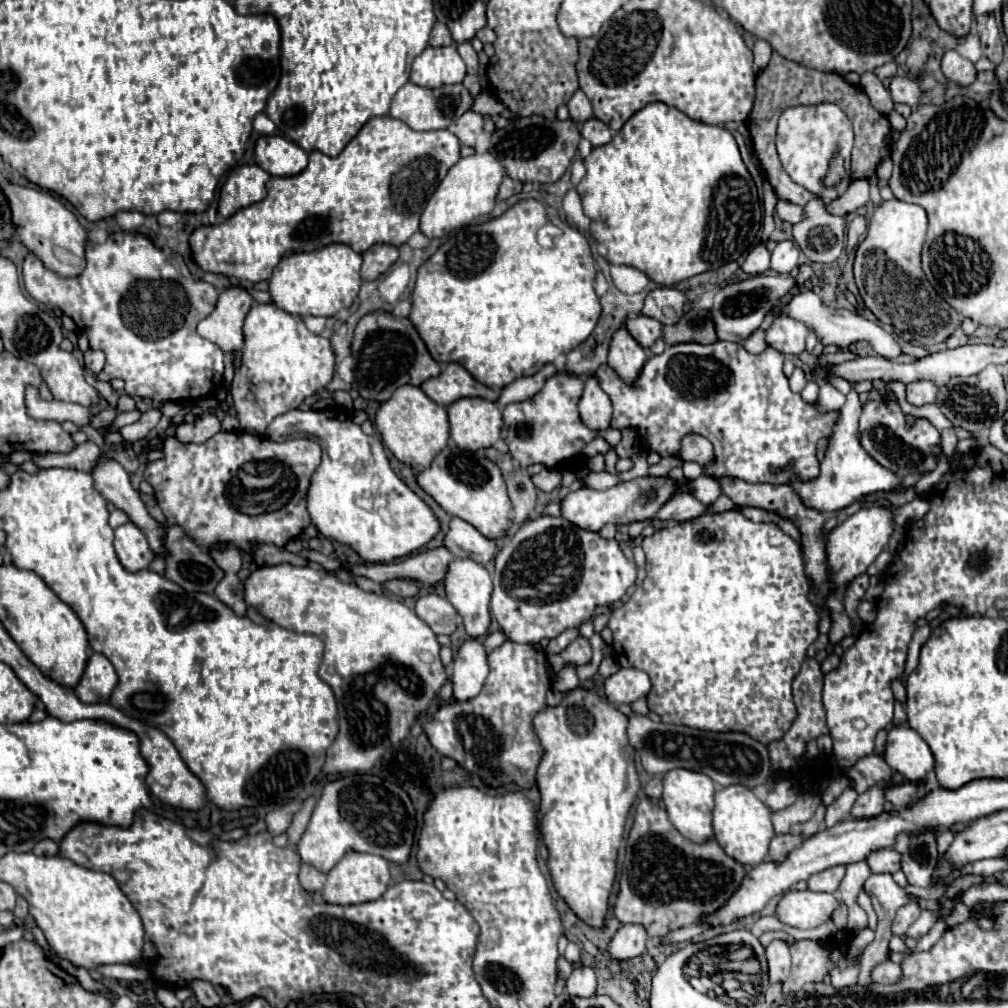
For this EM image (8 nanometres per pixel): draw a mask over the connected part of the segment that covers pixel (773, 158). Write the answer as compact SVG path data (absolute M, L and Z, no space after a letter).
M772 52L768 66L762 72L758 72L758 76L756 76L756 102L754 102L754 108L752 108L746 124L748 124L748 130L750 130L752 142L754 142L754 152L760 158L760 164L762 164L766 176L768 176L768 182L772 184L776 196L780 200L800 204L800 206L804 206L808 200L818 198L818 196L808 192L804 186L792 182L790 176L784 172L784 168L778 160L778 154L776 154L774 136L776 136L778 116L782 114L782 110L786 110L790 106L812 106L812 104L836 104L836 106L842 108L842 112L854 124L856 152L852 152L852 164L850 164L850 178L852 180L870 178L872 174L876 174L882 160L890 158L892 126L890 126L888 118L884 114L880 114L870 104L870 98L864 94L864 90L860 86L846 82L838 74L824 74L824 72L818 72L818 70L812 72L810 68L804 68L804 66L790 62L790 60L782 58L780 54Z

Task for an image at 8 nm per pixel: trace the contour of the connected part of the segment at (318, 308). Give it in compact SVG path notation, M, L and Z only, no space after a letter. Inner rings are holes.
M328 244L320 250L286 256L274 268L274 274L270 278L270 296L278 308L282 308L284 312L288 312L292 316L334 316L342 308L350 308L354 298L358 296L358 290L362 286L360 264L362 264L362 256L356 254L346 244Z

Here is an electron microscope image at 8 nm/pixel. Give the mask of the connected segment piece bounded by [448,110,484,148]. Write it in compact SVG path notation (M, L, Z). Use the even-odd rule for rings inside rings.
M468 110L468 112L466 112L464 116L460 116L448 130L460 140L462 146L470 146L470 148L474 148L476 138L478 138L478 134L482 132L482 126L484 126L482 116Z

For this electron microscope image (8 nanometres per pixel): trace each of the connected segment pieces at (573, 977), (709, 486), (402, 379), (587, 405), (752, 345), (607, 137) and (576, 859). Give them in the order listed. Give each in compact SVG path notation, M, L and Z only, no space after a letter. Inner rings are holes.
M576 968L566 980L566 992L570 996L594 996L596 992L596 974L592 968Z
M702 474L700 478L688 482L688 488L690 488L690 494L696 500L700 500L702 504L712 504L722 494L720 484L712 476L706 476L706 474Z
M386 310L370 312L358 322L352 340L352 358L356 362L352 388L358 390L364 400L374 402L390 400L400 386L420 386L424 380L438 376L442 370L440 364L428 354L426 344L420 340L412 322Z
M592 376L586 380L582 398L578 402L578 412L580 412L580 420L584 420L584 424L588 424L588 428L596 432L604 432L610 426L610 418L612 418L610 398L602 392L602 388Z
M756 330L756 332L744 342L744 348L746 348L748 352L752 352L752 354L764 352L764 348L768 348L768 344L766 344L766 340L764 340L764 330Z
M590 118L580 126L580 134L592 142L592 146L604 146L612 140L612 130L598 118Z
M574 688L566 692L558 706L546 706L532 718L534 732L544 748L538 764L536 782L540 788L540 832L548 846L548 868L558 894L568 906L590 926L602 926L608 910L608 896L616 878L616 856L622 842L628 810L640 790L634 748L628 744L628 718L608 700L600 698L596 690Z

